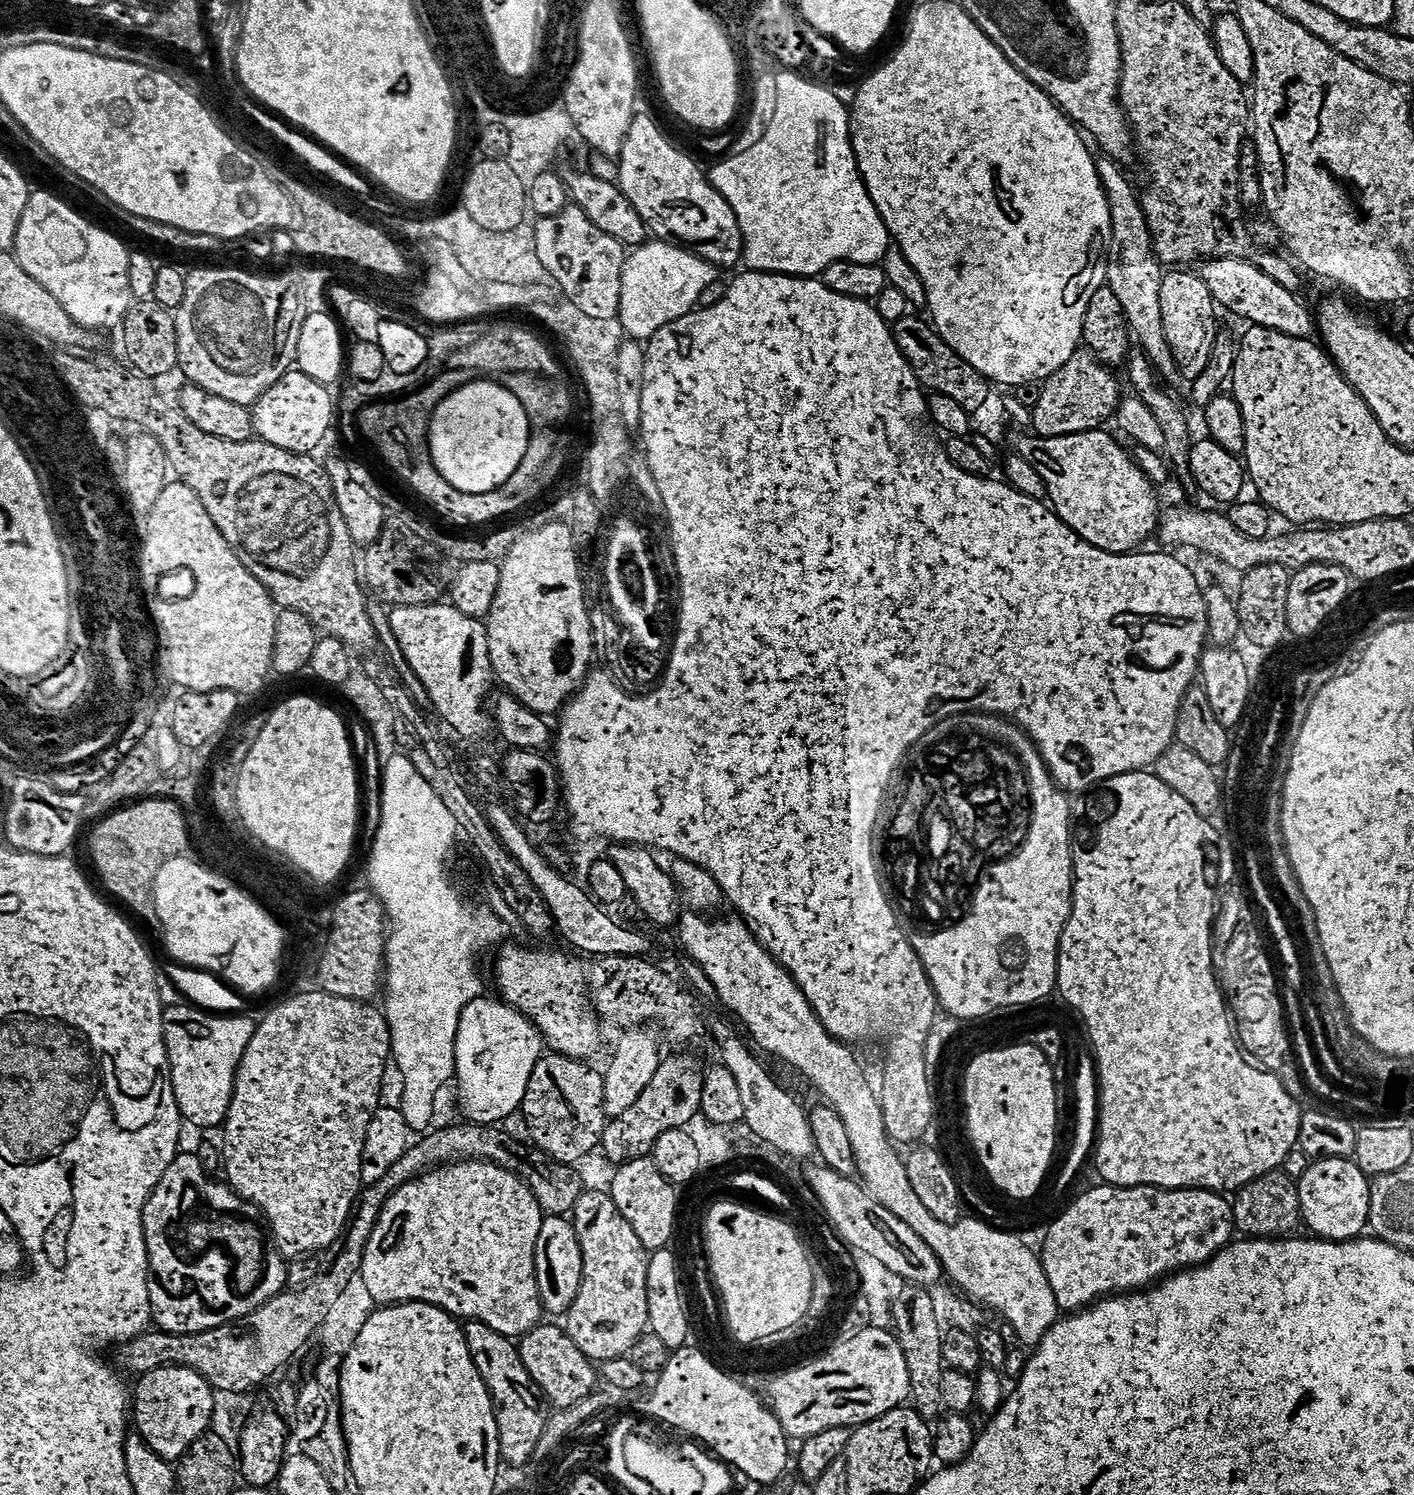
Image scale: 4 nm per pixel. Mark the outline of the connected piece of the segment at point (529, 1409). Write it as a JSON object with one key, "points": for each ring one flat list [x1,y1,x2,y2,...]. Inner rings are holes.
{"points":[[480,1320,467,1321,463,1325,463,1329,466,1346,470,1350,470,1358,474,1362,474,1366,478,1370,478,1374,482,1378,482,1382,492,1399,494,1418,498,1422,498,1442,500,1443,501,1461,505,1465,511,1465,514,1468,524,1468,527,1465,527,1460,534,1457,535,1448,539,1444,543,1428,546,1426,549,1418,549,1413,547,1411,544,1412,546,1404,541,1397,540,1387,536,1385,534,1378,530,1378,530,1370,526,1370,526,1366,522,1362,519,1347,509,1337,498,1334,498,1330,486,1326]]}

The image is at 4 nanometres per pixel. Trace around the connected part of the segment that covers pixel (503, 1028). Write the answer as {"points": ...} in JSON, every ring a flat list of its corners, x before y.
{"points":[[477,998,471,1000,460,1011,460,1021,456,1030,456,1075,454,1085,460,1095,463,1119,469,1124,503,1125,507,1116,521,1111,526,1096,526,1086,530,1086,530,1074,540,1057,545,1055,546,1045,536,1027,516,1008,499,999]]}

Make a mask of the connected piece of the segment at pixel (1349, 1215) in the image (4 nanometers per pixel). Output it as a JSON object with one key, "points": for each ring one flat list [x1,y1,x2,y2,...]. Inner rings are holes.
{"points":[[1355,1159,1347,1160,1317,1160,1307,1165,1304,1177,1299,1177,1300,1185,1300,1214,1303,1223,1313,1237,1321,1240,1354,1240,1361,1235,1360,1231,1368,1228,1368,1215,1370,1214,1370,1194,1372,1186,1370,1178,1360,1169]]}

